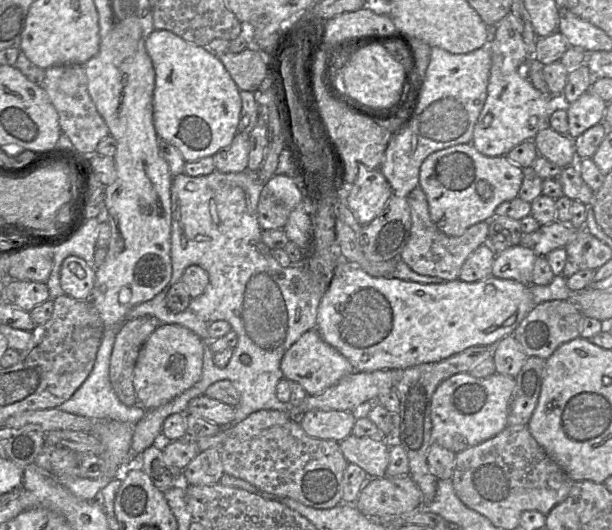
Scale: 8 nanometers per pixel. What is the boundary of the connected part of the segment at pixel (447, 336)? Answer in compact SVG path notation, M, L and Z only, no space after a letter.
M337 246L334 275L320 301L317 312L316 329L323 341L338 350L351 363L355 372L373 372L389 369L404 370L423 363L442 361L472 346L494 346L502 338L512 335L515 329L535 306L530 291L530 285L525 285L511 279L500 279L495 276L489 276L475 282L465 282L456 279L445 281L441 284L422 284L399 278L373 277L363 271L359 266L349 262L339 253Z

